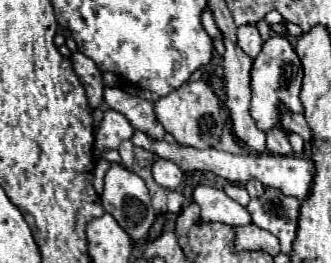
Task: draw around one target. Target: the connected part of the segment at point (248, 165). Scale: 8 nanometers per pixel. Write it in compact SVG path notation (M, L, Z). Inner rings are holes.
M136 131L132 135L132 143L136 147L144 147L144 149L154 151L158 157L164 157L164 159L178 163L178 167L182 167L182 171L212 171L214 175L218 175L230 183L232 181L246 183L250 179L258 179L264 187L278 189L278 191L282 191L282 195L290 195L300 201L310 195L310 187L314 183L314 163L306 155L304 157L286 157L286 155L272 155L272 153L232 155L232 153L224 153L224 151L216 151L216 149L200 151L200 149L184 147L184 145L168 145L166 141L154 141L142 131Z

